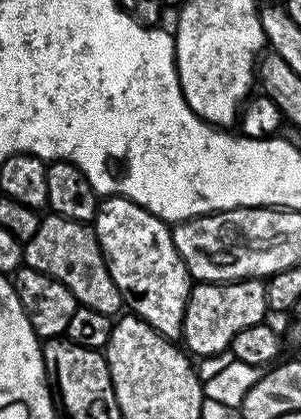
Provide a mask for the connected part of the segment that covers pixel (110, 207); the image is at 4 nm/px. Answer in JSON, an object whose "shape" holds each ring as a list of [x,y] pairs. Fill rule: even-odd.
{"shape":[[[108,196],[97,205],[94,229],[110,276],[124,295],[127,309],[136,317],[146,320],[146,324],[150,324],[150,328],[157,330],[164,338],[179,339],[184,327],[184,309],[188,307],[188,295],[192,292],[194,279],[188,273],[182,256],[174,248],[169,223],[134,204],[129,198]]]}

